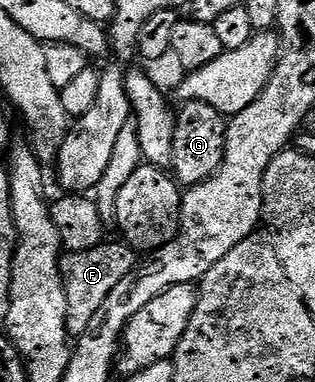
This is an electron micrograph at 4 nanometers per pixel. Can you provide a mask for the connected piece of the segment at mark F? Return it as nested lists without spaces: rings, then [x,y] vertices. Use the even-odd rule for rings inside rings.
[[[106,239],[101,244],[91,247],[91,251],[79,251],[78,253],[66,252],[60,261],[61,278],[64,279],[64,293],[67,295],[67,331],[70,338],[76,339],[85,333],[90,321],[95,317],[107,295],[127,279],[127,275],[133,273],[133,269],[139,264],[137,250],[125,244],[124,240]]]

